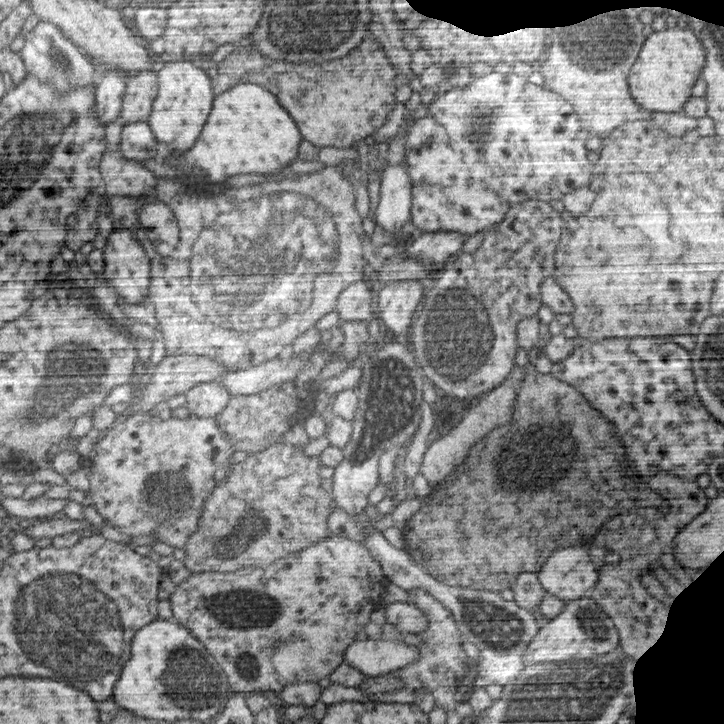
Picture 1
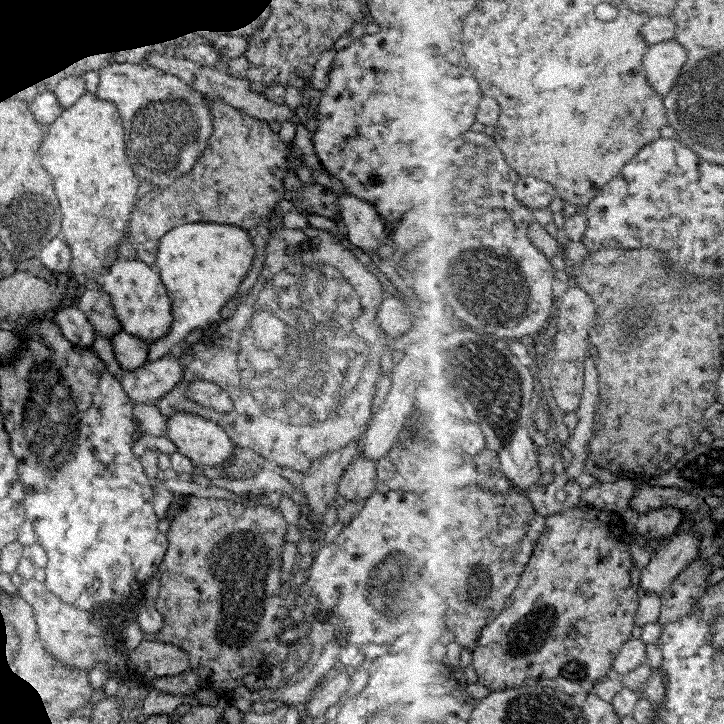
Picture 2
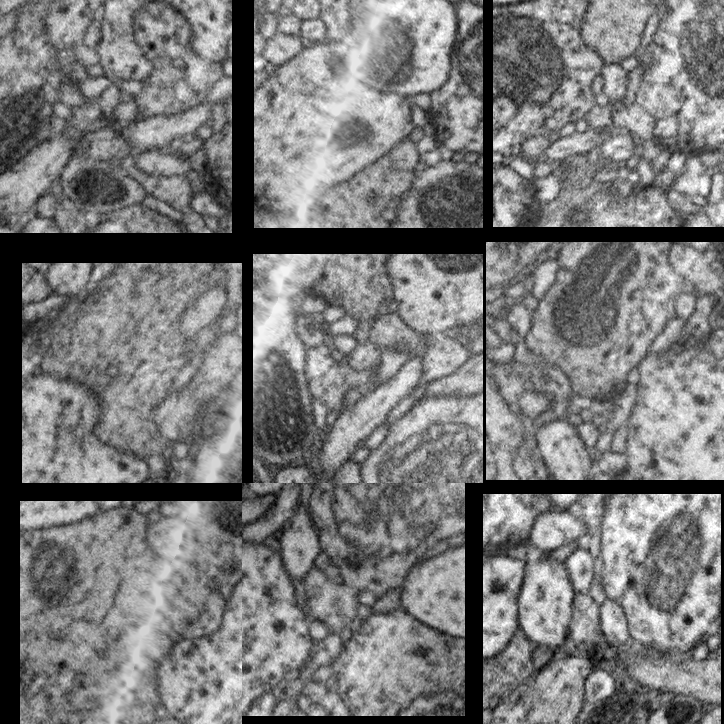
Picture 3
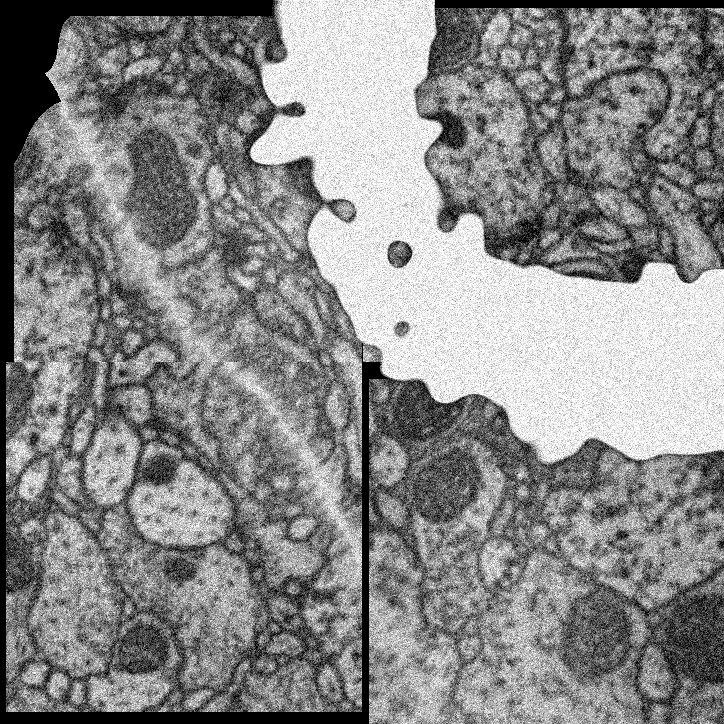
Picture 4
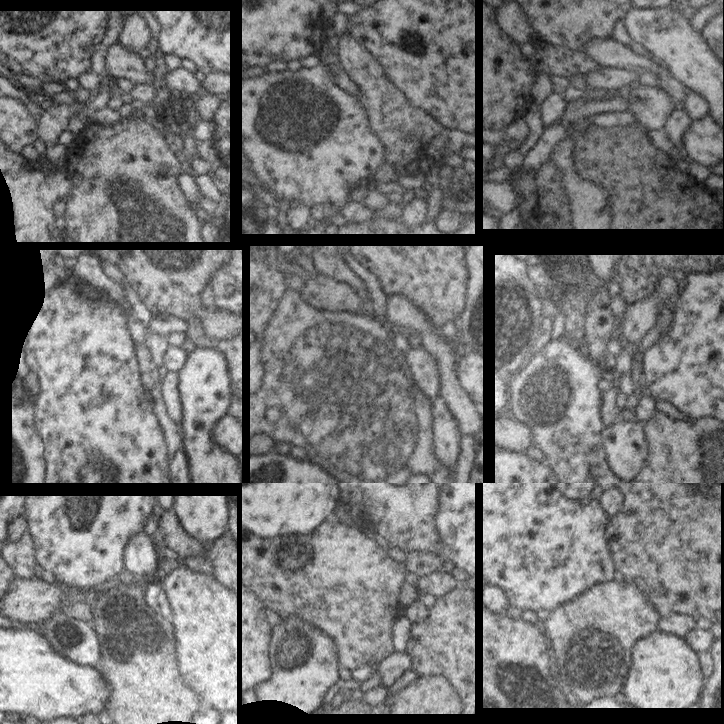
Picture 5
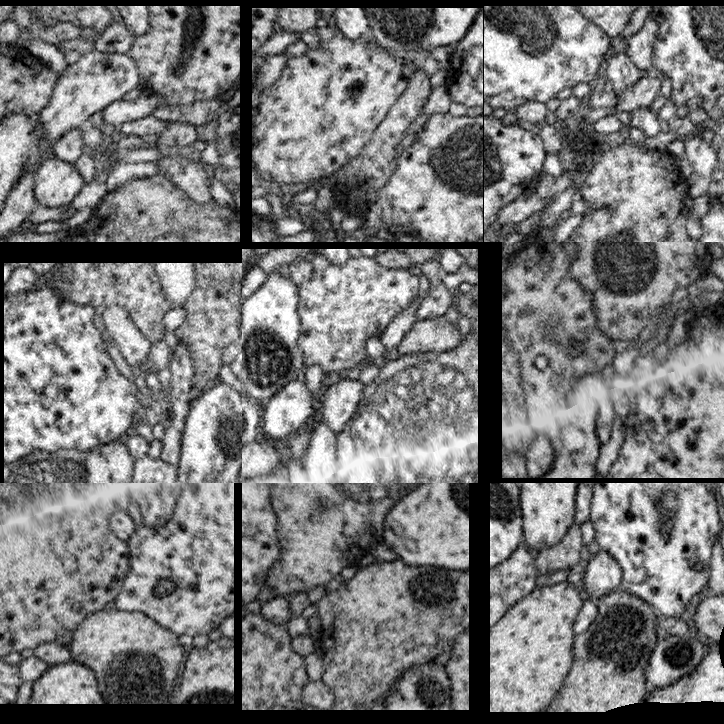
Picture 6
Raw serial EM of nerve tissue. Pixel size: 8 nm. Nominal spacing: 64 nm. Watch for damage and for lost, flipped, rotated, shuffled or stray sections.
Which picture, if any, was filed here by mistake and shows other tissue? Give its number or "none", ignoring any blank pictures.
none

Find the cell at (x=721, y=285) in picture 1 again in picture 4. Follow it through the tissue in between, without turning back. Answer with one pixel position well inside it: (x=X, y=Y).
(x=656, y=683)

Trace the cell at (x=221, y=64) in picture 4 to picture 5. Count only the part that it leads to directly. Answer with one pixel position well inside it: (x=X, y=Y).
(x=120, y=63)

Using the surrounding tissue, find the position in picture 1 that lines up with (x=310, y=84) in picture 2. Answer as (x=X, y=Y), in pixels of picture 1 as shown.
(x=453, y=78)

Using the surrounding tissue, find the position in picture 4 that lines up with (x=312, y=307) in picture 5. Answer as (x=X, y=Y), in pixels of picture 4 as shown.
(x=264, y=330)

